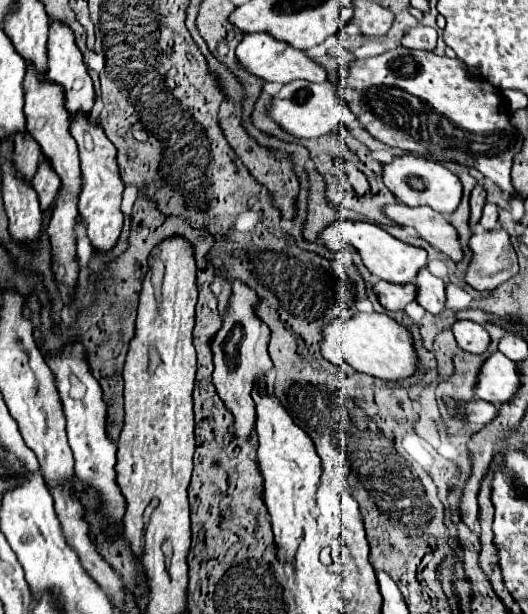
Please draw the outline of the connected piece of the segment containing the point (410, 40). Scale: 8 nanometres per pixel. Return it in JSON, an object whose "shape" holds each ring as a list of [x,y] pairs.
{"shape":[[[418,24],[406,32],[406,36],[402,38],[402,46],[412,50],[434,50],[436,40],[438,40],[438,34],[434,28]]]}

